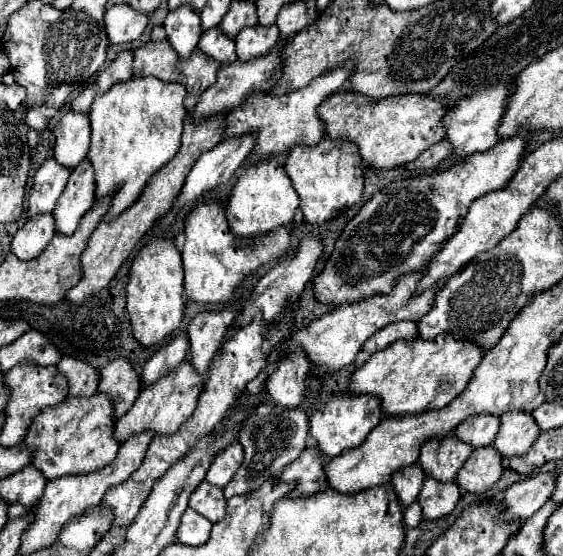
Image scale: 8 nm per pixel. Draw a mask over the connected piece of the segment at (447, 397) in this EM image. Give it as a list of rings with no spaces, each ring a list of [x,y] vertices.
[[[438,335],[434,341],[414,339],[412,343],[392,343],[392,347],[376,351],[352,373],[348,393],[378,397],[380,409],[388,417],[436,411],[464,391],[482,355],[484,351],[480,351],[480,347],[456,343],[452,335]]]

